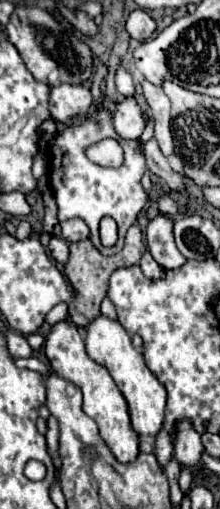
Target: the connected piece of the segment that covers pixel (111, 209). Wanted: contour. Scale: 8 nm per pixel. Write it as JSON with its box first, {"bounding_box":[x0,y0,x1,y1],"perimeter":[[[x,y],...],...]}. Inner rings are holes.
{"bounding_box":[49,110,147,254],"perimeter":[[[95,110],[93,116],[87,116],[81,122],[75,122],[73,126],[65,126],[56,136],[53,144],[49,147],[51,155],[59,159],[59,173],[49,174],[49,184],[53,186],[55,192],[55,202],[59,206],[59,220],[69,220],[69,218],[81,218],[89,230],[91,230],[91,240],[101,250],[101,254],[117,254],[123,246],[125,232],[131,224],[135,224],[137,214],[147,202],[147,192],[141,186],[141,178],[147,172],[143,152],[137,152],[137,140],[125,142],[115,130],[111,122],[111,114],[103,110]],[[105,138],[113,138],[121,144],[125,152],[125,162],[119,168],[103,168],[93,164],[87,156],[85,150]],[[103,216],[111,216],[117,222],[119,230],[119,240],[115,246],[105,248],[99,240],[99,222]]]}

